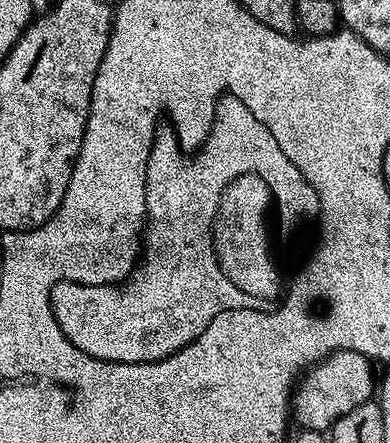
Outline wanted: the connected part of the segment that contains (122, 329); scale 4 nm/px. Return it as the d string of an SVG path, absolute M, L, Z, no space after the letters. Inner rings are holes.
M218 108L214 120L214 129L207 136L206 143L202 145L201 150L193 156L187 156L184 153L182 147L178 144L178 137L174 134L173 129L162 128L155 133L154 143L148 156L148 164L145 166L146 228L140 261L134 267L132 275L133 282L135 281L134 286L130 286L131 284L89 286L79 282L63 282L54 286L50 293L52 312L56 316L56 324L60 324L60 332L64 332L64 336L68 336L68 340L72 344L76 344L76 348L80 348L80 352L84 352L101 362L163 362L168 356L180 352L188 344L196 341L200 332L204 332L204 328L208 328L208 324L212 324L212 320L220 312L246 307L246 302L242 302L242 298L246 298L246 294L242 294L242 286L250 286L250 282L254 282L254 266L222 266L222 258L226 258L226 254L222 254L222 250L226 250L226 226L238 226L238 210L234 210L234 214L226 214L226 194L230 194L230 186L226 186L226 162L230 162L230 158L226 158L225 108Z

